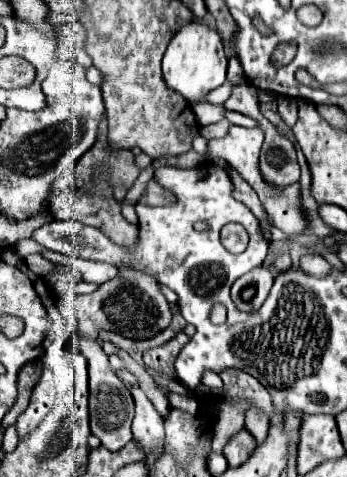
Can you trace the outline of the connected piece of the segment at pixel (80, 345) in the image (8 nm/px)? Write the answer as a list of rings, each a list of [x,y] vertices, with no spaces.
[[[97,336],[71,337],[74,350],[87,358],[89,366],[89,414],[91,414],[91,432],[101,440],[107,450],[121,450],[131,436],[131,420],[133,420],[133,398],[125,384],[113,374],[109,366],[109,356],[103,350],[103,340]]]

